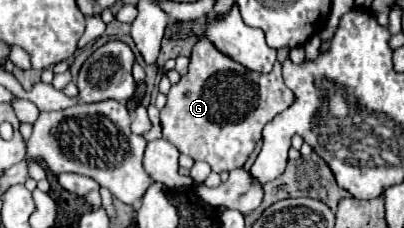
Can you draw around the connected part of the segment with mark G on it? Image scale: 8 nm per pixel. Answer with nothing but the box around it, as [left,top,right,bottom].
[161,35,293,173]

